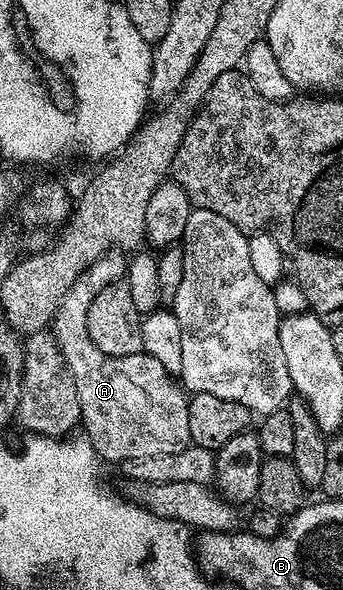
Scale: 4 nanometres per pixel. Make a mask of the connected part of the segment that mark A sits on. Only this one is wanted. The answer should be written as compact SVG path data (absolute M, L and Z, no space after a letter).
M108 253L86 267L69 293L65 293L49 326L50 334L54 335L61 357L77 385L81 427L87 430L84 431L85 437L100 460L115 465L122 465L133 457L181 453L192 446L187 404L189 395L173 378L172 372L146 353L125 357L101 353L89 337L87 310L89 305L93 305L93 297L101 293L105 285L120 282L126 273L127 259L119 253Z

